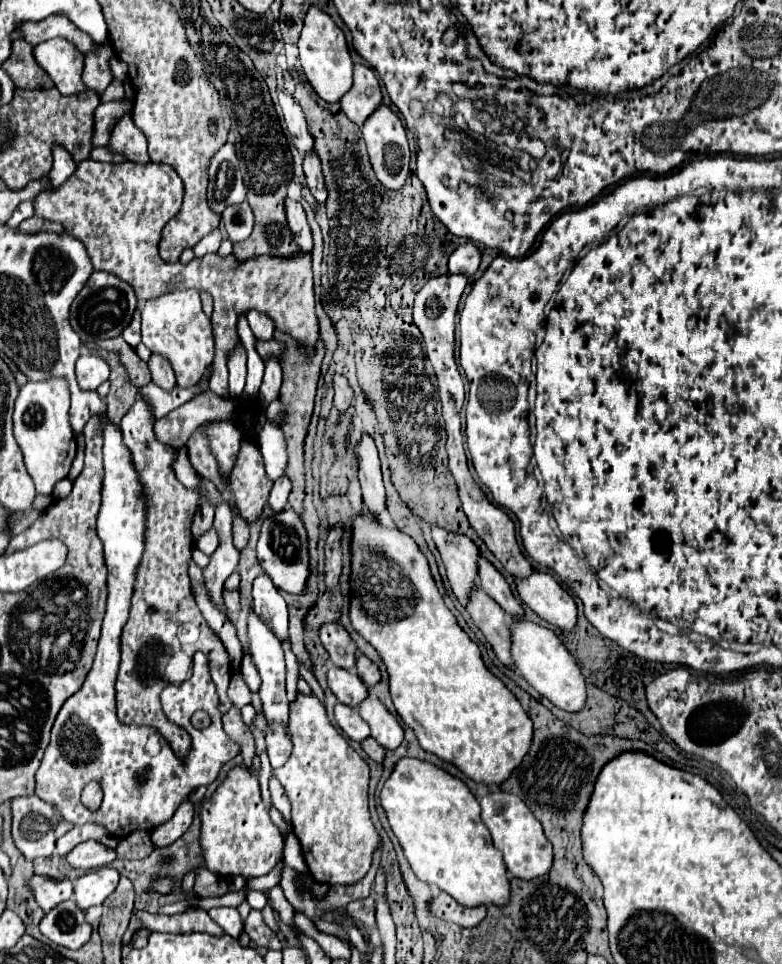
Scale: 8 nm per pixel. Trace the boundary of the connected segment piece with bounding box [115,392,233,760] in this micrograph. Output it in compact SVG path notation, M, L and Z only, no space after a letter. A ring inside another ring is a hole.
M139 396L135 398L133 406L121 420L121 432L127 448L133 454L133 464L137 464L141 484L145 486L147 494L147 530L145 530L145 552L141 560L141 568L137 572L135 592L131 598L131 614L129 622L123 628L121 634L121 666L117 676L117 716L123 724L139 724L139 726L151 726L155 728L173 748L177 758L185 758L191 750L191 736L177 728L175 724L167 722L159 694L165 688L167 680L159 676L159 660L165 658L165 650L185 650L185 652L197 652L201 650L207 660L209 668L221 668L217 684L217 694L221 698L221 714L227 714L233 706L227 698L227 686L229 686L229 658L221 644L221 640L213 634L213 630L207 626L205 618L201 616L193 592L191 592L191 580L187 574L189 560L191 560L191 546L193 546L193 534L191 524L195 510L199 506L199 492L183 486L173 470L173 462L177 458L175 448L161 444L155 438L153 431L154 416L151 404ZM179 634L195 634L195 642L181 642Z

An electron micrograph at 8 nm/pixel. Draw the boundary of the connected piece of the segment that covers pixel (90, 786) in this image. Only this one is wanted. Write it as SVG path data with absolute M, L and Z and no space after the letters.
M97 782L88 783L81 793L81 801L88 808L92 809L92 811L96 811L103 799L103 792L100 787L100 784Z

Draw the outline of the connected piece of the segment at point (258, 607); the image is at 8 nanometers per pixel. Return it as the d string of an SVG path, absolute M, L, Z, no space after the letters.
M267 575L257 577L252 585L253 609L263 616L271 630L285 640L287 638L287 604L277 592Z

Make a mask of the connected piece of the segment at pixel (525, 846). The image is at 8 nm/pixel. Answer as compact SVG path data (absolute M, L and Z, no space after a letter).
M501 790L489 792L479 802L481 802L481 820L489 828L495 848L503 854L505 866L511 872L511 876L533 880L533 878L539 878L545 872L549 872L549 868L553 864L551 842L543 834L539 820L535 820L535 816L527 808L527 804L523 804L523 800L519 800L517 796L511 796Z

